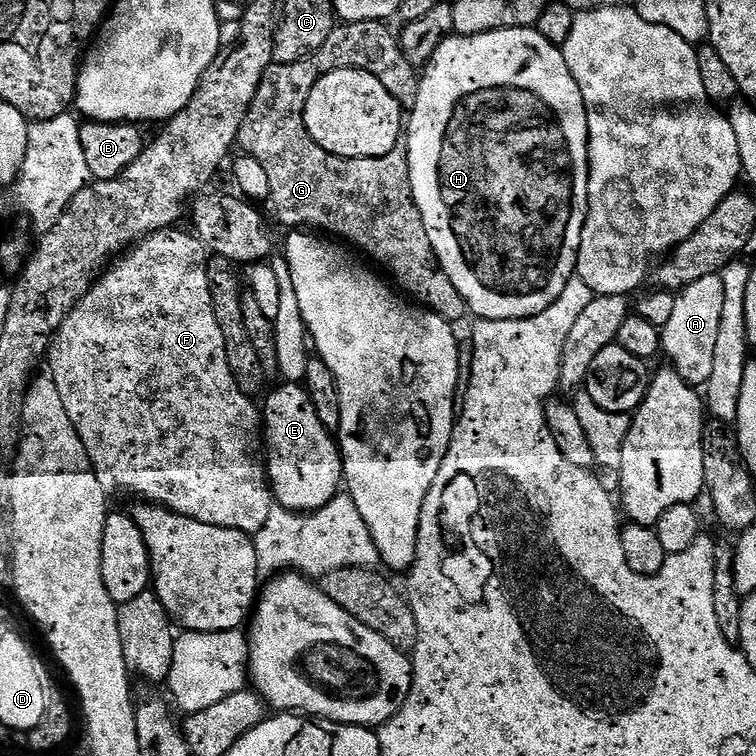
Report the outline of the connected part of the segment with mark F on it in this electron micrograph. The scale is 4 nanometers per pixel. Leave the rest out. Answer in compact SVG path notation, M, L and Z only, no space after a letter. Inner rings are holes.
M173 226L165 232L155 232L153 236L148 236L129 248L105 271L91 290L80 299L76 309L64 319L60 331L52 337L46 353L46 364L48 360L49 368L47 371L56 383L58 394L62 394L62 406L66 406L70 422L74 422L74 430L78 430L78 438L82 438L82 446L105 492L115 494L129 488L145 501L159 504L186 518L194 518L210 526L222 526L255 534L262 530L262 526L266 526L266 518L270 518L270 510L274 506L266 467L262 412L256 404L257 401L240 389L240 383L230 370L226 342L222 334L224 324L221 317L214 314L214 302L210 298L210 290L214 287L214 280L211 280L213 277L208 269L210 253L191 231L179 232L180 230L179 227Z

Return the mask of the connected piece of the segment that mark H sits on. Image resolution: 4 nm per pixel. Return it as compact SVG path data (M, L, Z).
M535 27L530 28L503 28L493 32L479 32L473 36L450 35L440 45L438 50L430 58L430 62L425 64L420 76L420 89L418 90L418 102L414 102L414 110L406 120L406 147L408 149L408 169L410 170L410 186L414 194L414 202L422 214L422 222L426 226L426 234L430 234L430 246L434 246L434 254L446 270L446 278L454 282L454 290L462 294L462 298L468 304L469 313L474 317L481 316L481 321L490 320L521 320L530 318L534 314L544 312L546 306L550 306L566 290L566 282L576 275L576 263L578 262L578 250L582 246L582 230L588 217L588 119L586 118L586 106L582 102L582 90L572 82L570 70L564 67L563 51L558 50L557 45L549 44L542 34L537 32Z

